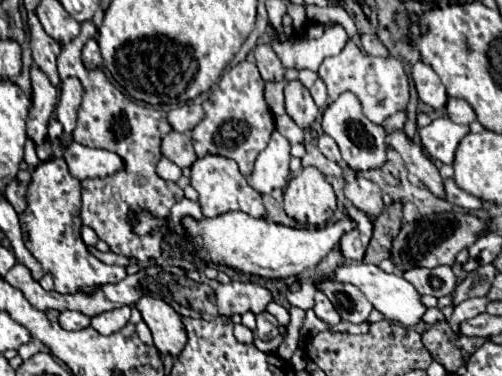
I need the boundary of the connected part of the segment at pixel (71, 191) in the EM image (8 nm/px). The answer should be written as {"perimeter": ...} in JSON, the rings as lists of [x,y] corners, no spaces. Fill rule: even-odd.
{"perimeter":[[[52,156],[32,170],[32,180],[26,190],[28,206],[22,214],[18,214],[24,244],[30,254],[42,264],[44,272],[52,276],[56,292],[76,292],[80,288],[96,288],[96,284],[114,284],[124,280],[126,276],[126,270],[122,266],[108,266],[100,262],[82,242],[80,192],[80,180],[70,174],[66,160]]]}

